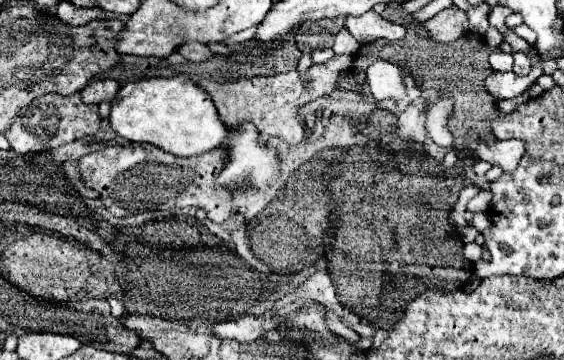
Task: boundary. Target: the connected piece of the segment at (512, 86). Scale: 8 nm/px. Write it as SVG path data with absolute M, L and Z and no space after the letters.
M534 65L528 75L510 75L510 71L494 71L486 79L486 89L500 99L512 99L524 93L540 75L542 75L540 65Z

